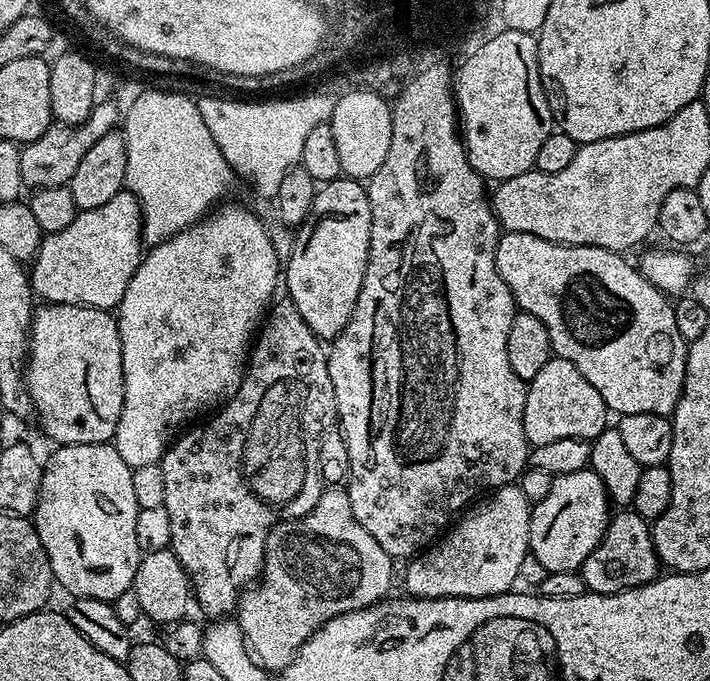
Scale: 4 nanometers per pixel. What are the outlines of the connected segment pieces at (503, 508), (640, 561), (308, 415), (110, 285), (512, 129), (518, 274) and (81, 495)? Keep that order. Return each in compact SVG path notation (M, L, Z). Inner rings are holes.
M508 485L495 489L490 495L473 503L456 521L427 549L414 556L407 564L404 584L411 597L434 598L499 596L509 591L524 564L529 549L529 518L532 504L519 488Z
M620 510L608 521L608 529L603 538L594 546L590 558L586 558L580 567L579 574L584 580L587 591L598 594L625 592L638 586L646 586L651 580L661 575L662 565L652 545L652 534L649 521L631 510Z
M280 299L269 307L255 337L240 389L205 428L185 431L158 465L164 483L168 536L172 539L170 550L188 571L195 603L200 603L201 610L212 616L208 618L235 613L240 593L260 578L269 530L282 520L297 520L314 510L322 491L318 450L324 433L337 419L328 357L325 345L306 326L292 301Z
M125 190L110 198L110 202L105 202L103 206L94 206L94 210L77 211L74 222L70 222L66 230L47 233L41 239L40 248L30 264L32 291L41 301L49 304L81 304L105 310L119 309L122 294L126 294L126 286L130 286L130 278L138 270L145 251L142 210L136 195Z
M508 32L493 38L478 50L478 54L469 60L463 61L459 65L460 73L457 71L454 76L454 95L456 98L456 106L458 109L458 120L462 125L462 139L464 141L464 153L468 156L468 162L478 175L487 178L492 182L509 180L523 172L531 172L535 169L536 159L538 158L538 150L542 146L542 142L546 142L546 138L554 130L554 117L548 98L544 90L544 85L540 83L540 59L536 53L536 36L533 33Z
M504 232L496 242L496 269L506 286L511 290L512 297L516 300L519 311L534 314L542 326L550 334L552 351L557 357L570 362L602 394L606 406L620 416L630 414L658 414L659 416L671 417L676 403L680 397L680 391L684 385L684 371L686 370L686 358L688 357L688 344L678 334L678 326L674 323L673 301L665 293L660 292L640 272L635 263L627 264L625 257L619 252L611 252L598 246L586 246L585 244L555 244L546 238L538 238L534 234L522 234L521 232Z
M115 443L107 444L66 444L55 449L49 460L43 465L44 473L42 474L42 482L40 483L40 493L38 494L38 502L34 513L34 523L36 525L36 533L38 538L42 538L42 546L46 550L46 554L50 558L50 566L52 567L52 579L57 585L60 584L68 592L73 592L73 597L94 598L95 600L107 600L109 602L116 600L123 592L131 589L134 582L134 574L140 565L140 557L142 555L142 547L140 548L140 536L136 533L136 523L140 520L140 500L136 497L136 480L134 477L134 469L126 466L126 462L122 462L122 454L118 454Z

